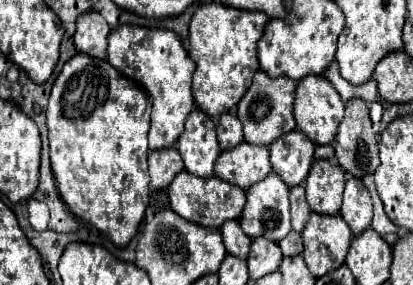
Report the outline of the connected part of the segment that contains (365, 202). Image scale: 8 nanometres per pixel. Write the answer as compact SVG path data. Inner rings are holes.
M350 177L344 189L344 203L340 215L350 225L354 235L360 235L372 223L372 199L362 179Z

